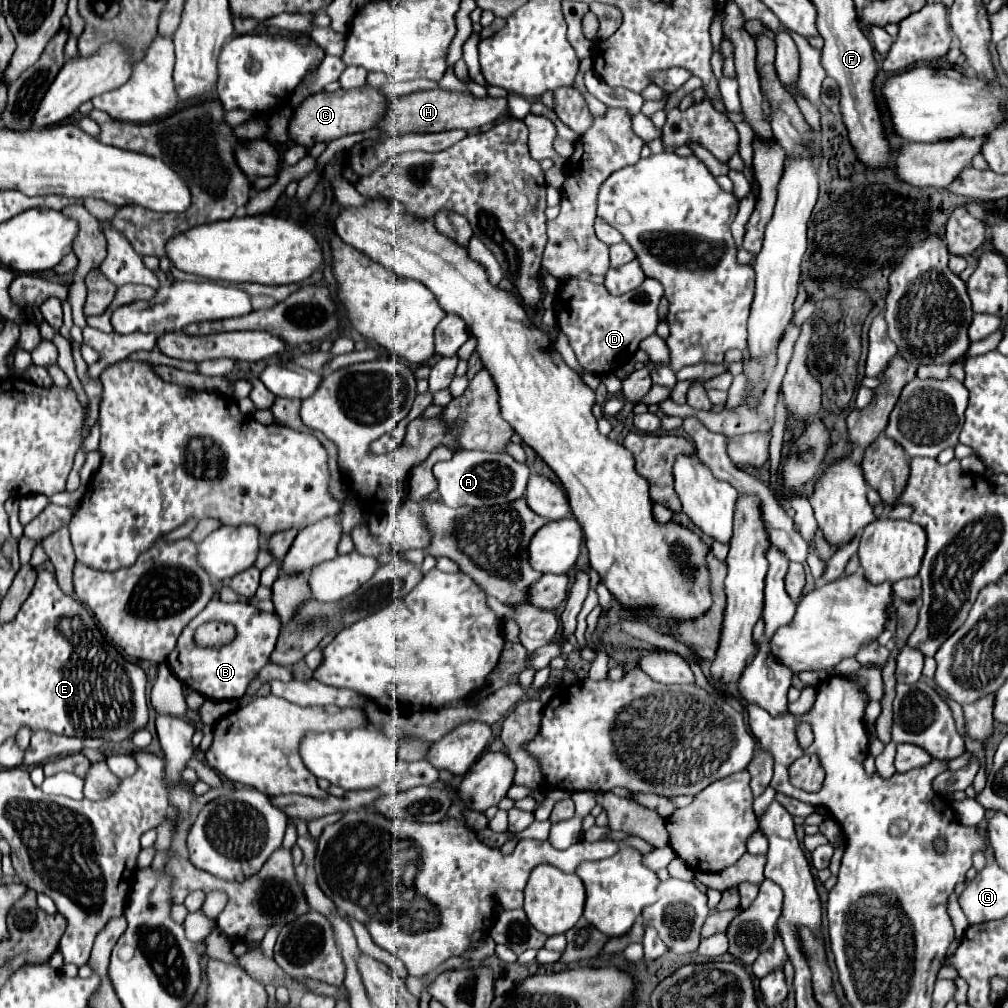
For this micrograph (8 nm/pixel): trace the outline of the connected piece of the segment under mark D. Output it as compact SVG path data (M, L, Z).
M645 279L637 289L613 297L603 285L591 281L569 281L563 283L555 311L559 329L567 335L571 349L579 365L595 375L605 375L617 371L629 363L639 347L639 341L653 335L659 323L657 305L663 297L663 287L655 279Z

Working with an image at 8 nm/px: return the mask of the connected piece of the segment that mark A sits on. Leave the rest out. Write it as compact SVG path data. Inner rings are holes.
M459 451L451 461L435 463L433 473L439 481L439 493L447 507L483 507L483 505L503 505L517 501L525 493L529 479L529 467L517 463L507 453L489 451Z

